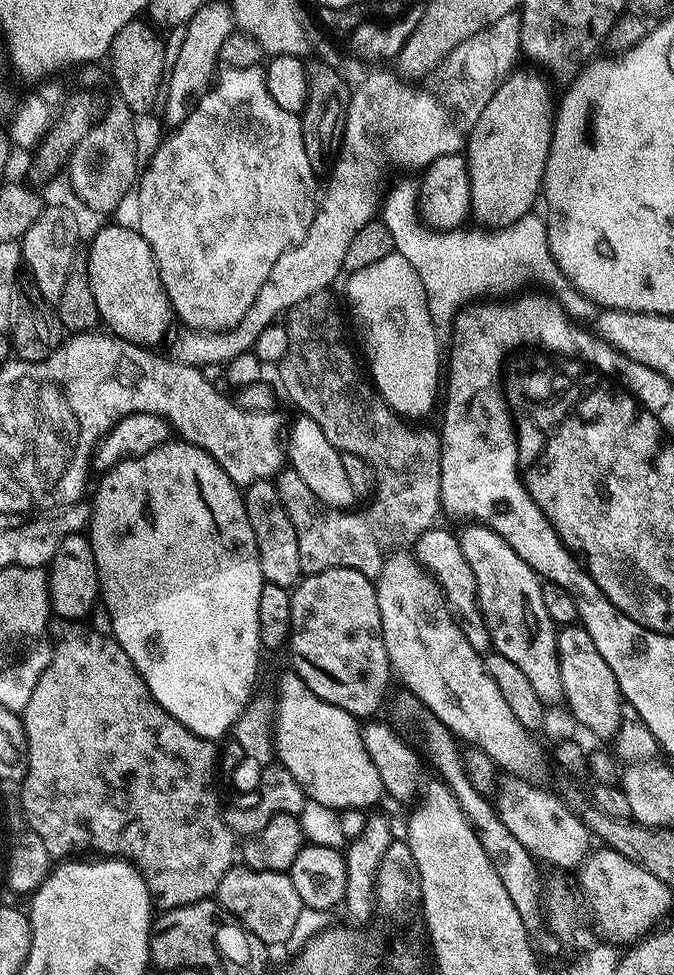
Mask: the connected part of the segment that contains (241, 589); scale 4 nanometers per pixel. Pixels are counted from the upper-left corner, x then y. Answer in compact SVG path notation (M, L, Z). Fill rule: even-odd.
M181 438L169 439L167 444L160 444L149 452L120 459L99 479L100 485L97 486L96 493L90 496L92 519L88 522L86 532L94 550L96 577L100 580L99 599L102 601L102 608L104 604L109 618L112 619L111 633L120 643L120 648L126 650L130 662L134 662L134 666L142 674L156 701L194 734L213 742L219 741L219 736L226 736L248 708L252 700L252 687L256 684L256 667L259 666L262 655L258 634L258 597L261 596L262 586L266 581L258 562L254 530L250 526L250 518L246 518L241 489L206 449Z

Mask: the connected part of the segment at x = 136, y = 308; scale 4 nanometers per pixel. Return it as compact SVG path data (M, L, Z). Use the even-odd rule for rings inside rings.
M112 224L93 238L92 249L87 249L86 255L90 286L94 290L94 302L98 302L103 327L131 344L162 343L172 320L174 324L174 313L164 293L154 254L140 231Z

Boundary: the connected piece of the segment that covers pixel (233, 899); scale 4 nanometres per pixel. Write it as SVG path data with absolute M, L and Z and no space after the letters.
M233 866L224 875L222 882L218 882L215 899L249 932L269 946L287 945L299 912L305 908L298 898L298 890L294 890L294 882L288 872L271 872L247 866Z

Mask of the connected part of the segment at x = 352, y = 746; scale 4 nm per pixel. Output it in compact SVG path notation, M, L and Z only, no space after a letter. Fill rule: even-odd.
M285 670L281 674L280 693L276 696L274 756L286 770L290 770L290 774L294 774L294 778L302 786L305 797L321 803L322 806L335 810L346 808L364 810L367 809L367 804L374 803L384 792L382 782L378 778L378 770L374 770L374 762L370 762L370 754L366 754L364 734L357 717L318 698L318 694L311 692L306 682L302 682L302 678L291 670Z

